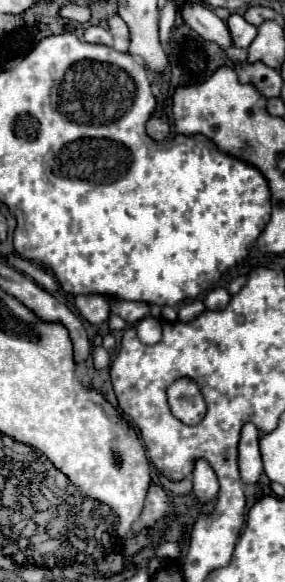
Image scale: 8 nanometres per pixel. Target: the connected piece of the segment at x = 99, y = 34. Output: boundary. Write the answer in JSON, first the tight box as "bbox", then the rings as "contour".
{"bbox":[84,26,112,46],"contour":[[[90,26],[84,32],[84,40],[90,44],[104,44],[104,46],[112,46],[112,34],[100,26]]]}

